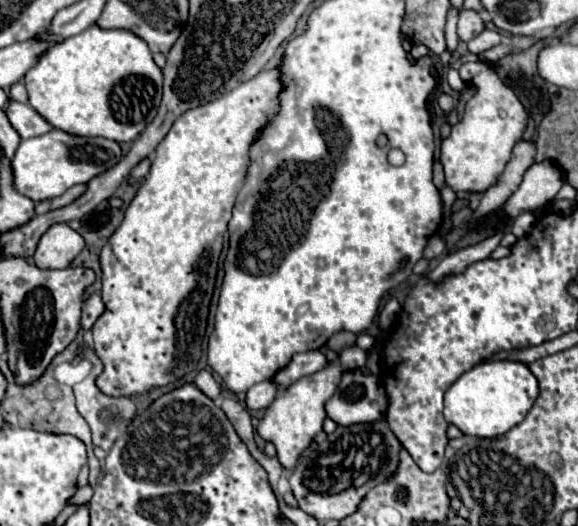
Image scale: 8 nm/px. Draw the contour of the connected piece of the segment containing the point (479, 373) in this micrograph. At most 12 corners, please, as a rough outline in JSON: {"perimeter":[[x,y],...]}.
{"perimeter":[[488,360],[444,396],[464,434],[496,438],[538,398],[530,368]]}

